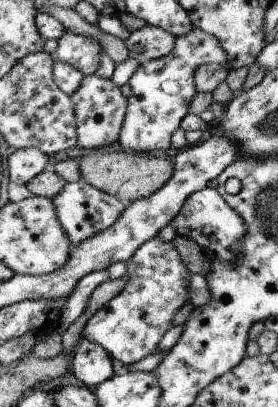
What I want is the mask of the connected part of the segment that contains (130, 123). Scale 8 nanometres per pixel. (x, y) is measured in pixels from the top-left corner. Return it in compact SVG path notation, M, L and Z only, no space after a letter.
M194 25L191 26L189 33L177 38L177 44L169 55L153 61L139 63L136 72L128 80L133 94L127 100L127 112L125 112L125 120L123 120L123 132L120 138L123 151L147 154L152 150L169 148L171 134L179 128L179 122L189 113L189 104L191 104L195 93L198 92L194 83L195 74L203 65L210 64L223 65L227 72L233 70L234 65L219 42L219 38L215 38L213 34L207 34L205 30L201 30Z

